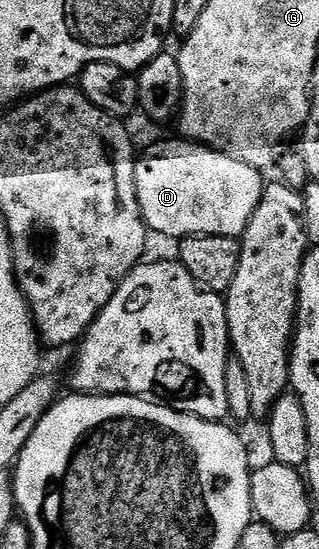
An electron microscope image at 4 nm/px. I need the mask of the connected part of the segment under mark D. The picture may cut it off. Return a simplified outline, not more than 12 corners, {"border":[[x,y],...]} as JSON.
{"border":[[197,142],[134,160],[147,231],[241,239],[263,171]]}

